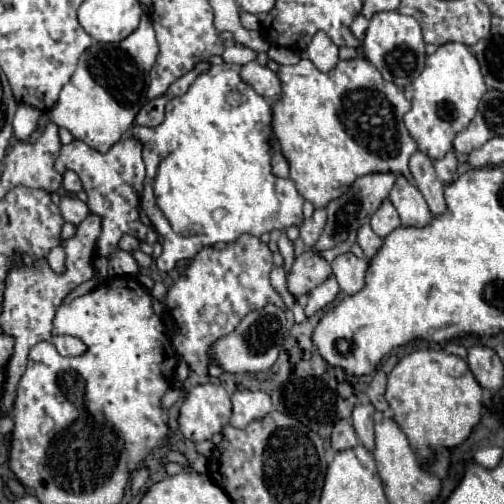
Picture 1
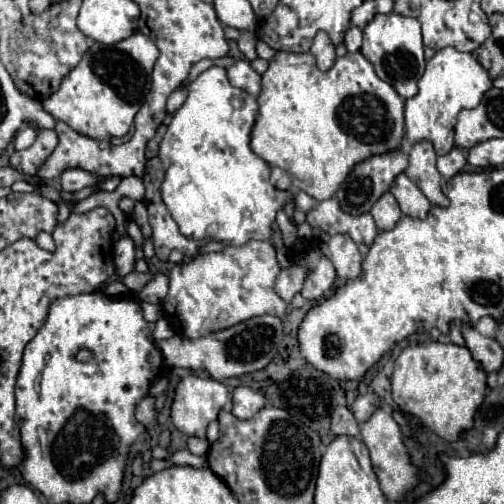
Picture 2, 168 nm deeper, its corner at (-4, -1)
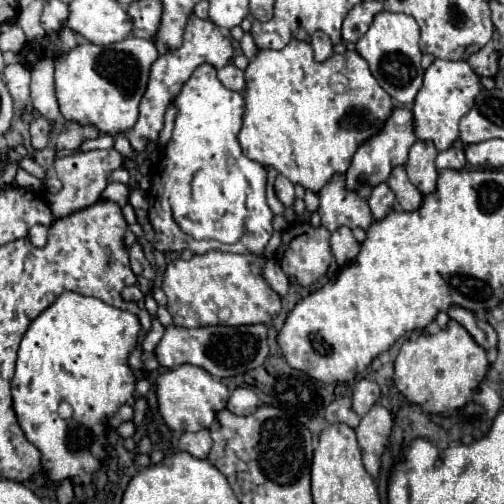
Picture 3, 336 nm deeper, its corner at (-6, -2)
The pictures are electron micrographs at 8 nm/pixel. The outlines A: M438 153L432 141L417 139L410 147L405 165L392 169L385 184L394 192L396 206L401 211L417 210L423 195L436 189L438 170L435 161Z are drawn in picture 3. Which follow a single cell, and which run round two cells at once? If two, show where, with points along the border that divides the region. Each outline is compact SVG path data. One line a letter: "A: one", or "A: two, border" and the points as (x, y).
A: two, border (404, 165), (407, 177), (423, 194)

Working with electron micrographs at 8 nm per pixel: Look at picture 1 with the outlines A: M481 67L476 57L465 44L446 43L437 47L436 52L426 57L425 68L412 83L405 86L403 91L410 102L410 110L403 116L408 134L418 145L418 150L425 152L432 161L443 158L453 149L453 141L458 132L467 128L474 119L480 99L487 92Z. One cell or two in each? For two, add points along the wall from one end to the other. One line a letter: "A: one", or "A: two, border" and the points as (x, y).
A: one

